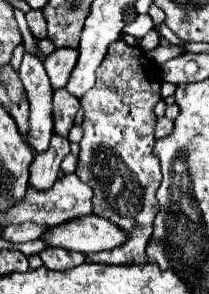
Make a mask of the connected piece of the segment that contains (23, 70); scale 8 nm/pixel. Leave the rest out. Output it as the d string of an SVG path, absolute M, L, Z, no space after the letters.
M24 52L24 60L20 66L20 78L28 92L30 100L30 146L36 148L36 152L44 152L50 144L54 120L52 120L52 84L46 76L42 60L32 54Z

